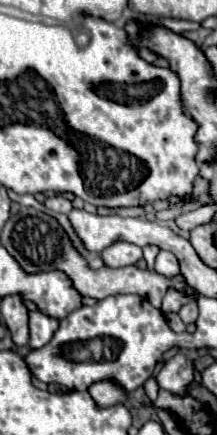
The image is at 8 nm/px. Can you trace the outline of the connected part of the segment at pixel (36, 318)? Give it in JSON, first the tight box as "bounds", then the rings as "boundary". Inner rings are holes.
{"bounds":[28,311,60,349],"boundary":[[[30,311],[30,343],[28,345],[32,349],[44,347],[52,339],[58,325],[60,323],[56,319],[52,319],[40,311]]]}

